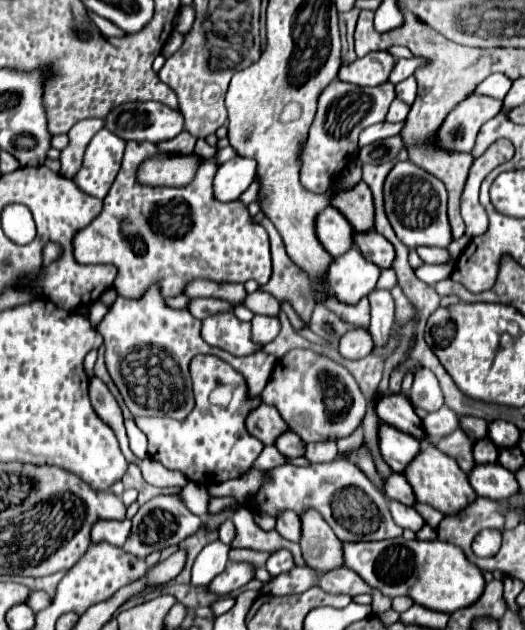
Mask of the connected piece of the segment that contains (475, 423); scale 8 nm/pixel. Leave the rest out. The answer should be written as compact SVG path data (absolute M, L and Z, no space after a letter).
M460 418L460 428L468 434L468 438L472 438L474 442L478 438L486 438L488 436L488 422L482 418Z

